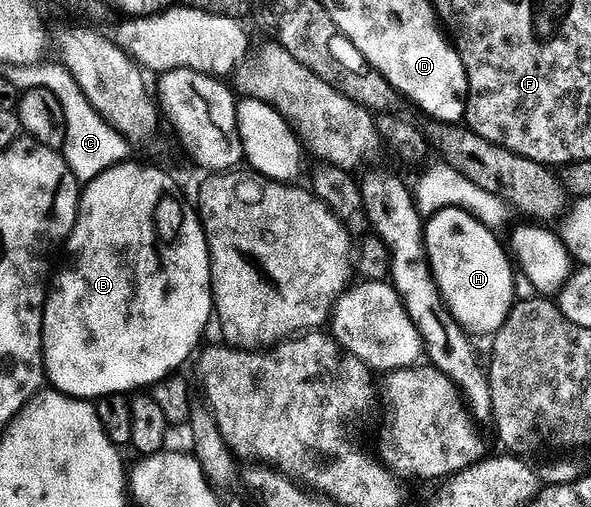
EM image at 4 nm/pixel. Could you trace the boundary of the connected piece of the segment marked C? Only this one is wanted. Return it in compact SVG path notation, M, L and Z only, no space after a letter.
M45 64L30 67L27 74L33 82L40 87L51 90L55 98L59 98L59 106L63 106L65 115L65 167L71 176L80 182L94 180L99 174L103 174L108 168L117 164L126 163L130 159L130 141L122 136L104 120L97 112L95 106L87 100L86 94L80 89L79 82L75 80L69 69L57 64Z

